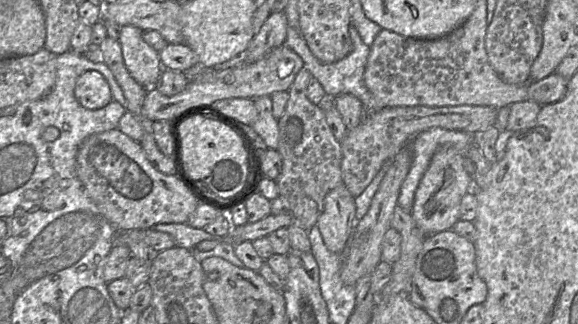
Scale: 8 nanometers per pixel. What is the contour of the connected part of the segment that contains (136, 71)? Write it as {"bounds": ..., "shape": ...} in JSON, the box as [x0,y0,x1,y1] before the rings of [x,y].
{"bounds":[118,26,164,88],"shape":[[[122,26],[118,41],[130,76],[141,86],[150,88],[156,84],[164,68],[159,52],[144,41],[142,32],[135,26]]]}

